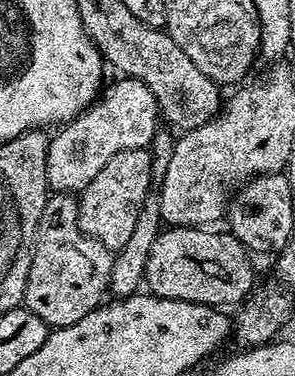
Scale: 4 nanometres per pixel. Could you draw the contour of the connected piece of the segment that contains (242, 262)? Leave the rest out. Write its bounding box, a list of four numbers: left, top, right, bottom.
[144,226,255,307]

